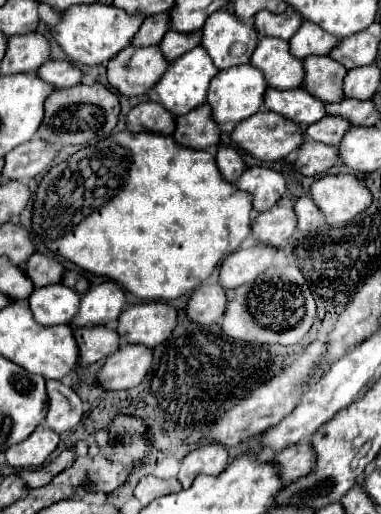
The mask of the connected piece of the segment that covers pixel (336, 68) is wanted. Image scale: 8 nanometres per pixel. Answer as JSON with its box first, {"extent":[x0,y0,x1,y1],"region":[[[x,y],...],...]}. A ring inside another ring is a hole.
{"extent":[303,56,347,102],"region":[[[307,56],[305,58],[307,78],[303,88],[323,102],[339,102],[343,94],[343,78],[347,68],[329,56]]]}

